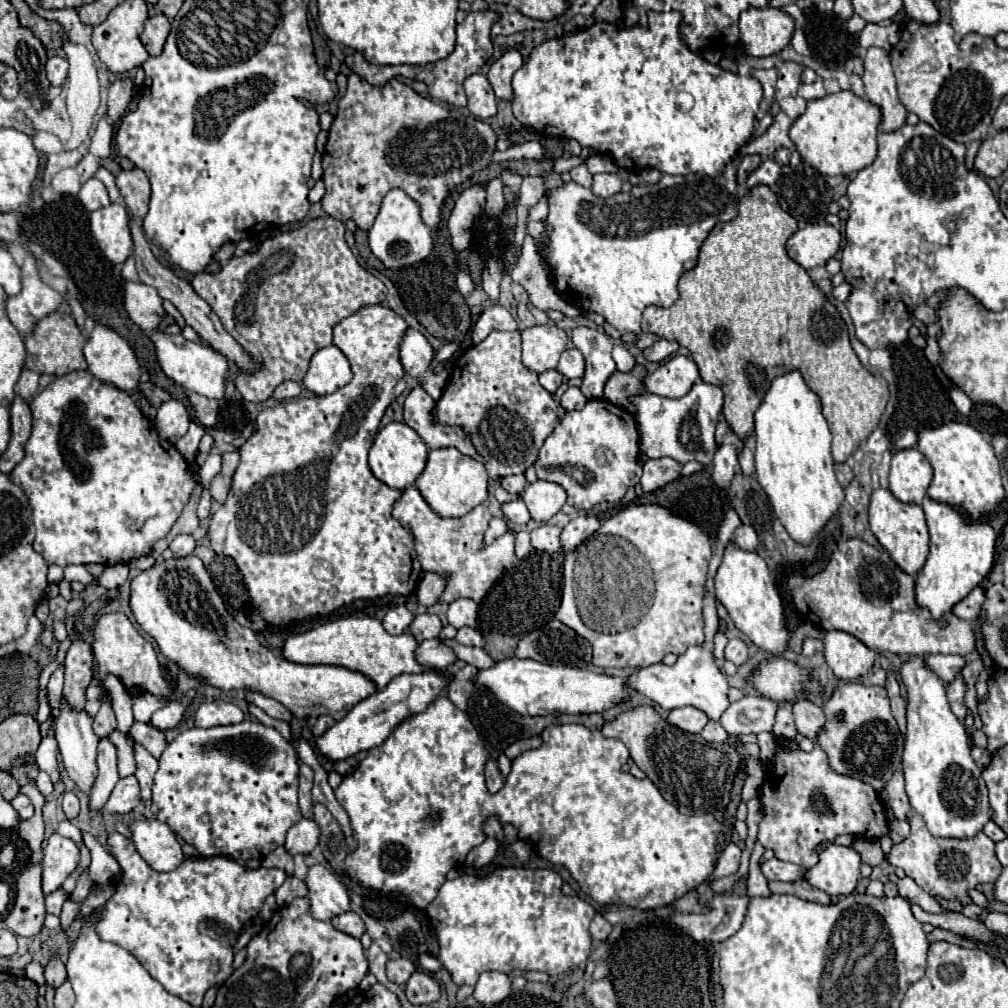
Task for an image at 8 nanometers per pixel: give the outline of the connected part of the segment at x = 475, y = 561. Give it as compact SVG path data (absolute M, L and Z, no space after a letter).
M407 487L403 491L403 497L395 503L393 517L397 517L407 529L411 529L421 567L429 573L437 573L447 581L445 591L439 597L439 603L449 605L461 597L481 603L481 599L487 595L493 583L503 575L503 571L513 569L519 561L513 549L515 537L511 531L497 537L491 545L483 543L483 535L491 519L491 513L485 505L477 505L459 519L443 519L427 505L427 501L415 487Z

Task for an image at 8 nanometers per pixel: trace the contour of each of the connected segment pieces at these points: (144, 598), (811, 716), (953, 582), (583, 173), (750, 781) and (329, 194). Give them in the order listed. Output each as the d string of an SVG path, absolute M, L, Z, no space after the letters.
M195 555L173 557L169 561L155 563L151 569L143 571L131 581L131 609L139 625L157 641L159 651L175 661L181 669L185 669L193 677L203 677L205 683L219 689L255 689L267 697L283 703L293 715L301 719L317 717L321 713L331 715L335 721L341 721L357 703L375 693L373 681L363 677L361 673L349 671L345 667L333 665L301 665L287 661L281 655L273 655L271 649L263 647L257 639L257 633L249 627L239 625L225 609L209 573L203 567L203 561Z
M807 699L797 701L793 705L793 715L795 715L797 731L809 739L817 739L825 727L825 713L813 701L807 701Z
M925 497L923 501L923 511L927 517L931 543L929 557L923 569L915 575L915 599L919 607L929 609L931 617L941 627L945 627L945 615L951 613L951 609L961 599L965 599L977 585L981 585L989 577L997 555L997 535L989 523L973 523L953 507L931 501L929 497Z
M585 165L573 167L573 169L569 171L569 175L571 175L571 179L573 179L575 183L579 183L579 185L583 185L583 187L591 187L591 173L587 171Z
M747 757L745 759L745 783L743 783L743 801L749 801L751 797L759 795L759 789L765 779L765 767L759 759Z
M353 73L349 75L347 93L341 97L339 111L329 129L329 141L323 155L323 183L327 191L321 199L321 207L325 209L325 213L339 221L353 219L357 227L369 229L379 213L383 197L391 189L399 187L421 203L425 225L433 231L439 231L441 209L449 193L463 181L471 179L475 171L489 167L495 151L497 133L485 121L461 113L459 109L449 109L431 99L425 99L399 81L389 81L385 87L371 87L363 77Z

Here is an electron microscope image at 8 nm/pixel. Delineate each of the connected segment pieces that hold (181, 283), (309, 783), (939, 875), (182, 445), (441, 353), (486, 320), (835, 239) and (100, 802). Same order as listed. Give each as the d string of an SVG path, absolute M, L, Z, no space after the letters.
M131 221L131 235L133 235L133 243L135 243L135 253L133 253L133 257L135 257L135 261L137 261L137 273L139 273L141 283L155 287L163 299L171 301L171 303L181 311L185 323L191 325L191 327L201 335L201 339L205 339L211 347L215 347L219 353L223 353L225 357L229 357L231 361L235 361L235 365L237 365L239 369L243 369L243 371L253 371L253 369L255 369L255 363L251 361L251 357L249 357L247 353L243 353L241 345L239 345L229 333L225 333L225 329L223 329L219 317L217 317L217 315L211 311L211 307L191 289L191 285L189 285L185 279L179 279L169 267L165 267L165 265L153 255L151 247L149 247L149 241L147 241L145 235L143 235L143 229L141 229L135 221Z
M299 761L299 807L305 817L311 813L313 807L311 787L313 787L313 769L307 763Z
M915 811L909 815L909 825L911 835L903 843L895 843L891 853L885 855L885 861L893 867L901 867L907 877L911 877L929 895L941 895L945 899L959 899L969 903L969 889L977 887L979 883L991 883L995 877L999 877L999 869L1003 867L995 857L995 843L985 833L979 831L971 839L933 837Z
M191 423L189 425L189 431L175 443L177 451L185 457L187 463L195 463L195 457L197 457L197 447L199 447L199 441L203 437L205 429L197 423Z
M447 343L445 347L441 347L441 349L435 353L435 357L433 357L433 361L431 361L431 367L435 369L435 367L437 367L437 363L447 361L447 359L457 351L457 347L459 347L459 343Z
M493 305L485 309L473 327L471 333L473 343L481 343L491 331L517 331L517 321L509 313L509 309L501 305Z
M807 225L787 241L787 253L805 269L823 267L841 249L843 235L833 225Z
M101 739L99 743L99 755L97 755L97 777L93 783L93 789L89 791L89 809L91 811L101 811L103 805L107 803L113 787L119 781L117 773L117 755L115 747L107 741Z

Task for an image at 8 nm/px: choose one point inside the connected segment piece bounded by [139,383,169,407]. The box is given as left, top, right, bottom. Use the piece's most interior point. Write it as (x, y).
(154, 394)

